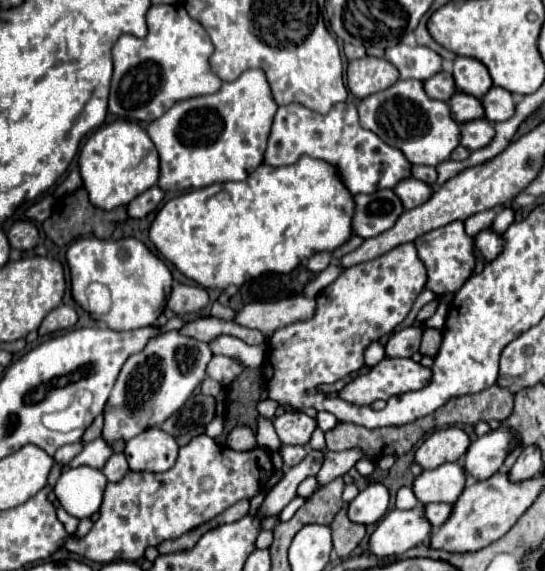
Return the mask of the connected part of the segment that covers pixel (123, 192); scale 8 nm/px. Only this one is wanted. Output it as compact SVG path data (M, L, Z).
M116 120L108 126L100 126L80 150L78 164L90 204L100 210L126 206L132 202L132 198L152 188L160 172L160 160L146 130L140 124L128 120Z

